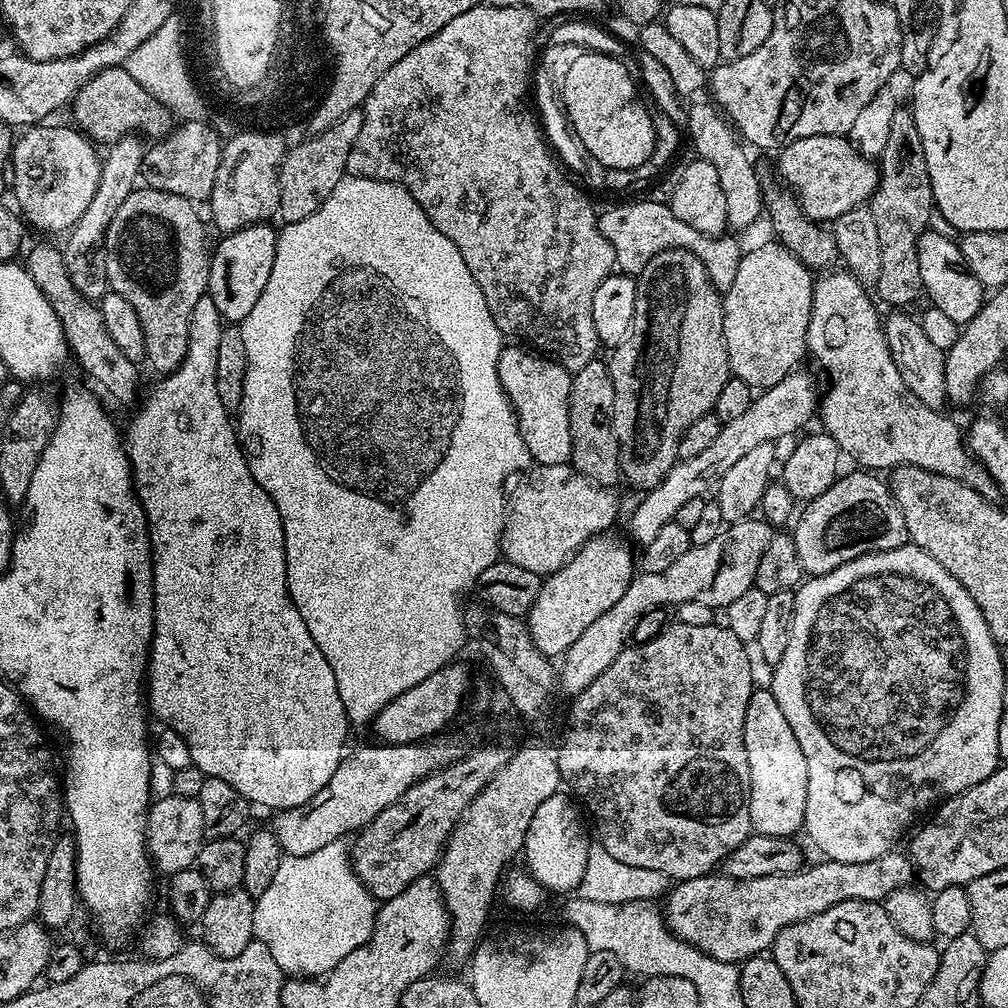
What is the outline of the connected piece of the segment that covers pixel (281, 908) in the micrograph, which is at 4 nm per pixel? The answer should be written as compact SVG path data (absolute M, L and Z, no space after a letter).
M344 840L330 842L330 846L322 846L322 850L314 850L314 854L302 854L301 856L285 855L284 861L278 866L278 871L274 873L274 882L270 882L270 886L266 886L266 890L262 890L262 894L255 897L255 904L253 928L255 939L260 940L266 946L266 950L270 950L270 954L274 957L274 962L278 962L278 966L284 973L303 974L308 978L327 977L328 973L334 970L334 966L338 966L338 962L342 962L342 958L346 958L346 954L358 950L358 946L362 946L371 938L378 907L376 897L368 893L364 883L352 871L350 848Z

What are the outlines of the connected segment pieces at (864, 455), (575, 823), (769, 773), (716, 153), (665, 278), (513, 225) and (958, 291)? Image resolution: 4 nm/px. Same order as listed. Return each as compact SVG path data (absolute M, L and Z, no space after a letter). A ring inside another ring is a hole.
M828 270L824 276L812 285L812 309L810 310L810 326L806 334L808 343L807 355L816 359L816 364L832 381L828 384L828 393L823 393L818 404L819 419L824 419L823 431L838 442L841 453L845 457L853 456L859 467L864 470L895 470L901 464L918 466L943 476L954 478L966 486L973 488L982 498L996 502L1001 499L1000 487L983 464L972 455L965 433L943 411L936 411L926 406L917 395L910 392L898 372L891 348L884 336L882 316L876 313L877 305L870 295L869 289L858 282L847 270Z
M563 791L556 792L550 798L546 798L542 806L538 806L538 811L530 821L530 830L526 830L526 842L522 853L522 860L528 863L525 864L526 871L549 893L568 892L571 888L572 891L579 889L586 872L590 832L586 827L585 817L582 812L580 817L579 811L581 812L581 809L571 795Z
M757 687L752 693L750 706L746 708L744 741L746 762L750 762L750 822L753 833L757 836L795 837L795 832L799 833L803 829L806 818L806 754L802 754L798 738L794 738L794 730L790 730L790 722L786 722L786 714L782 714L782 709L778 707L778 698L774 698L767 687Z
M692 102L688 108L688 132L686 128L686 136L692 139L692 144L696 147L695 155L701 160L710 162L710 166L714 166L715 172L718 174L718 183L721 184L722 190L726 197L726 214L728 215L729 229L748 228L755 222L759 216L765 215L764 207L764 188L760 184L760 176L756 173L756 168L752 165L752 160L748 157L749 149L746 147L745 141L741 139L735 127L730 123L728 117L720 111L715 103L696 104L700 102Z
M681 248L662 250L662 254L654 254L654 258L650 258L650 262L646 262L646 266L636 276L636 301L634 302L632 329L626 342L619 344L611 356L612 360L609 359L607 365L610 370L610 378L614 382L612 429L620 447L620 475L625 481L629 480L634 487L640 488L641 493L646 493L654 486L658 486L662 482L662 478L666 478L666 474L670 474L670 470L676 465L680 454L682 434L686 434L688 427L694 422L698 422L698 418L709 415L715 409L718 394L721 393L722 386L726 386L726 382L730 378L728 351L724 341L724 301L721 293L717 292L715 286L710 282L710 274L706 274L706 266L702 266L702 262L698 262L698 258L694 254L690 254L690 250L682 250Z
M478 6L466 10L466 14L458 14L458 18L450 18L450 22L446 22L446 26L442 26L442 30L438 30L438 34L434 34L430 38L426 38L426 42L422 42L418 46L414 46L414 50L410 50L410 54L406 54L406 58L401 58L398 62L394 62L394 66L390 66L390 70L386 70L386 74L382 74L382 78L378 78L378 82L374 86L374 90L370 90L370 94L364 99L362 111L362 131L358 133L358 139L354 141L354 146L350 150L350 158L348 159L347 175L361 176L362 178L370 178L371 180L385 180L391 184L400 184L406 191L411 194L418 202L418 206L422 206L422 210L426 214L426 218L430 218L430 222L438 230L442 230L442 234L446 234L446 238L450 238L450 242L454 242L454 246L458 246L458 254L462 254L470 274L474 274L474 282L478 282L478 290L482 290L482 298L486 298L486 306L490 306L490 314L494 318L494 322L498 326L498 330L505 337L511 338L516 342L523 342L525 345L531 346L533 349L539 350L541 353L547 354L553 360L556 360L568 372L573 373L582 370L582 366L586 366L586 362L597 359L598 352L596 348L601 347L598 334L594 334L594 317L593 303L594 290L598 290L606 277L611 276L616 268L616 255L614 254L614 246L610 242L606 242L606 238L600 229L600 221L598 219L597 209L592 209L592 204L588 201L588 196L583 192L585 189L579 183L571 184L564 177L562 169L556 165L556 160L552 157L552 152L548 149L548 144L544 141L544 132L540 129L540 124L536 121L536 116L532 113L532 108L528 105L528 80L534 76L534 56L532 60L532 39L536 36L536 24L538 18L531 12L529 8L515 8L514 6Z
M929 230L918 238L918 274L922 274L923 295L929 296L931 307L942 310L950 317L950 322L961 326L968 324L984 305L986 289L974 278L962 258L962 250L955 239Z

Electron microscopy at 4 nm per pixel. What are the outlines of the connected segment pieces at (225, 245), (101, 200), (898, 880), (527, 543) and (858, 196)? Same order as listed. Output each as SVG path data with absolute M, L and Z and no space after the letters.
M267 223L244 227L237 232L227 233L220 245L213 247L208 261L208 291L214 306L218 306L221 320L232 326L244 323L246 314L254 310L266 282L270 279L270 270L274 270L277 229Z
M136 134L124 136L107 147L101 161L99 186L91 199L90 205L86 206L82 218L67 233L68 241L62 244L66 271L70 274L70 282L74 282L74 290L93 302L98 302L110 291L108 279L104 277L103 271L98 270L98 253L101 251L104 234L110 226L110 221L122 203L130 196L138 186L142 176L144 153L146 151L143 139Z
M900 850L882 854L882 858L870 858L870 862L834 862L825 859L820 863L824 864L816 864L813 868L805 866L799 872L766 878L735 880L723 874L709 874L693 880L679 881L666 896L666 923L679 940L701 948L706 954L722 962L739 965L751 956L767 953L778 934L786 930L786 926L794 926L806 918L814 918L814 914L822 914L822 910L830 910L830 906L838 906L847 900L883 902L895 888L907 888L914 880L914 865Z
M568 462L560 465L536 464L527 476L528 481L517 490L516 497L513 500L511 497L504 521L504 533L500 535L500 551L503 559L514 562L514 566L534 570L534 574L547 578L562 566L566 566L566 562L570 562L572 555L587 540L593 540L596 536L607 533L611 529L608 527L615 522L616 515L620 512L620 504L612 493L615 491L609 485L599 484L583 476Z
M847 135L823 136L790 140L779 149L776 168L785 185L800 202L800 209L809 220L831 222L846 210L854 210L871 201L880 185L880 169L869 157L860 155Z

